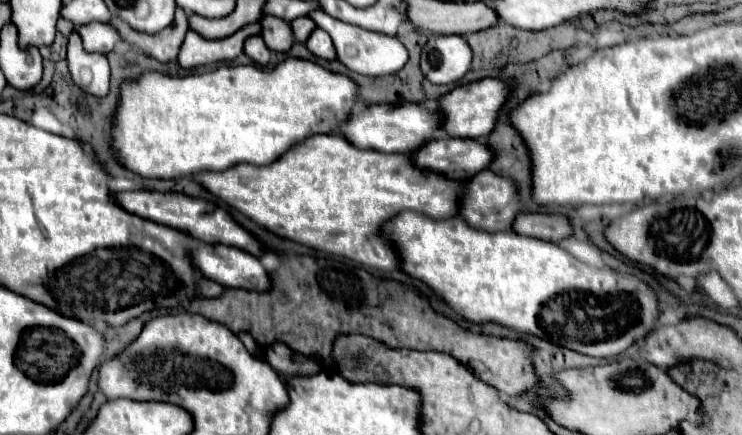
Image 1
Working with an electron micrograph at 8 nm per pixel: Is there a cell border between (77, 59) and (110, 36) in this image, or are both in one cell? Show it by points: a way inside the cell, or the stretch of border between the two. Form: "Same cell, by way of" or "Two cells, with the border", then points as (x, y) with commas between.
Two cells, with the border (75, 32), (80, 34), (80, 37), (83, 41), (83, 46), (85, 46), (85, 48), (89, 50), (89, 52), (107, 54)

